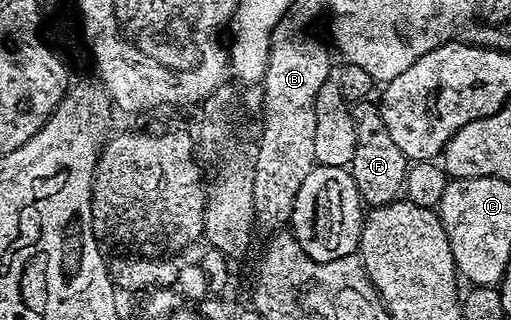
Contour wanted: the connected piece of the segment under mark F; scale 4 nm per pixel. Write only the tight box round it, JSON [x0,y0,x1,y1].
[349,101,409,208]

